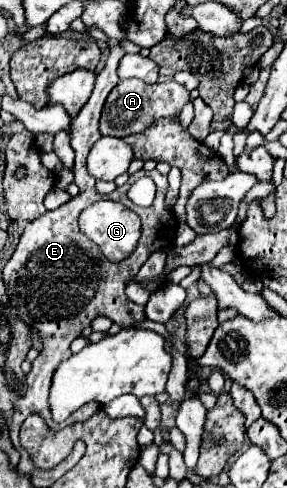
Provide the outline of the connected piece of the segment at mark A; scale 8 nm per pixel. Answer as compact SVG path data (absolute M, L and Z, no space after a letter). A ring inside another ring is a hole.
M126 79L120 81L108 95L106 105L102 109L100 119L100 133L102 135L114 135L114 137L126 137L136 135L148 129L152 121L158 121L160 117L176 117L186 103L190 103L190 93L186 87L178 85L176 81L162 81L148 85L140 79Z

